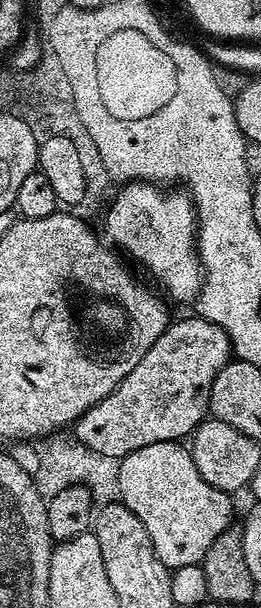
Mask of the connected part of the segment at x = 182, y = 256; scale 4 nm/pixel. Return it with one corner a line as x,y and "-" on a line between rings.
128,182
121,188
124,189
113,198
112,205
104,216
104,228
109,236
107,239
117,249
123,250
126,256
128,251
127,259
137,260
164,287
163,295
169,301
177,300
180,304
191,305
199,297
202,283
200,257
196,251
198,221
192,197
184,190
165,190
163,187
147,182

